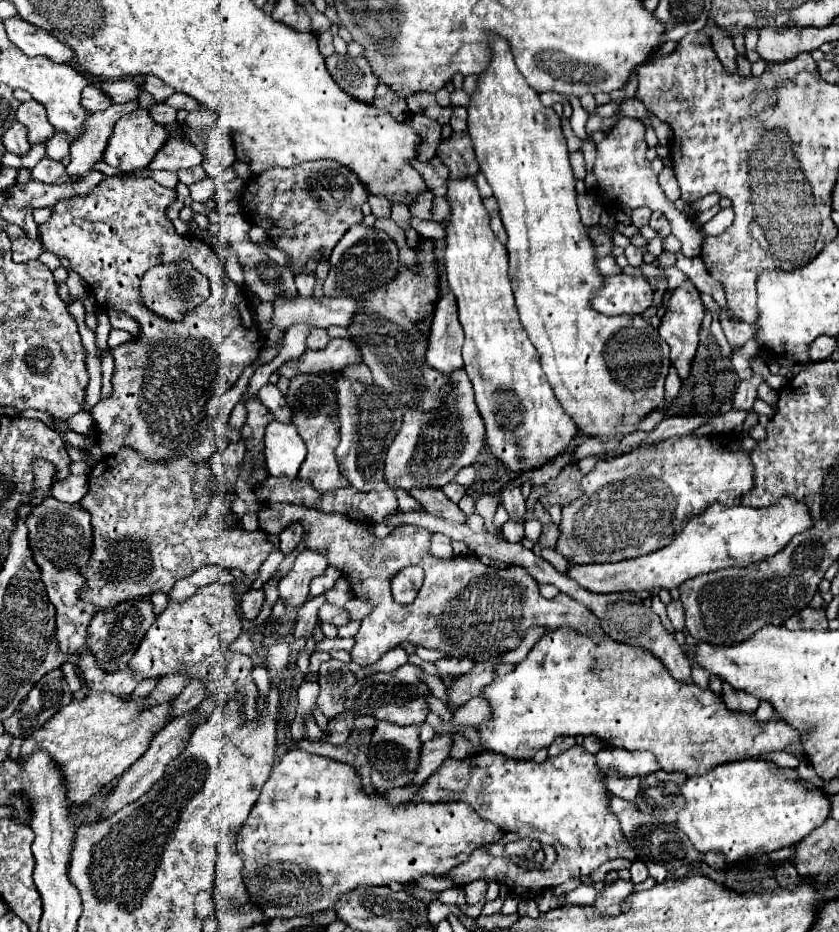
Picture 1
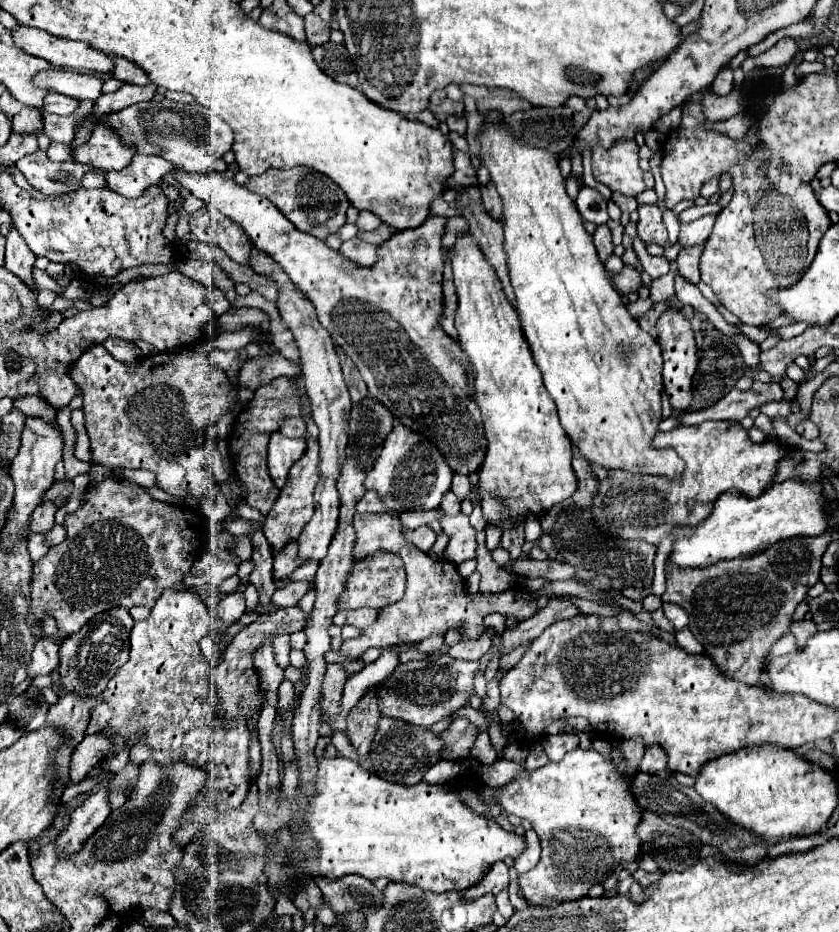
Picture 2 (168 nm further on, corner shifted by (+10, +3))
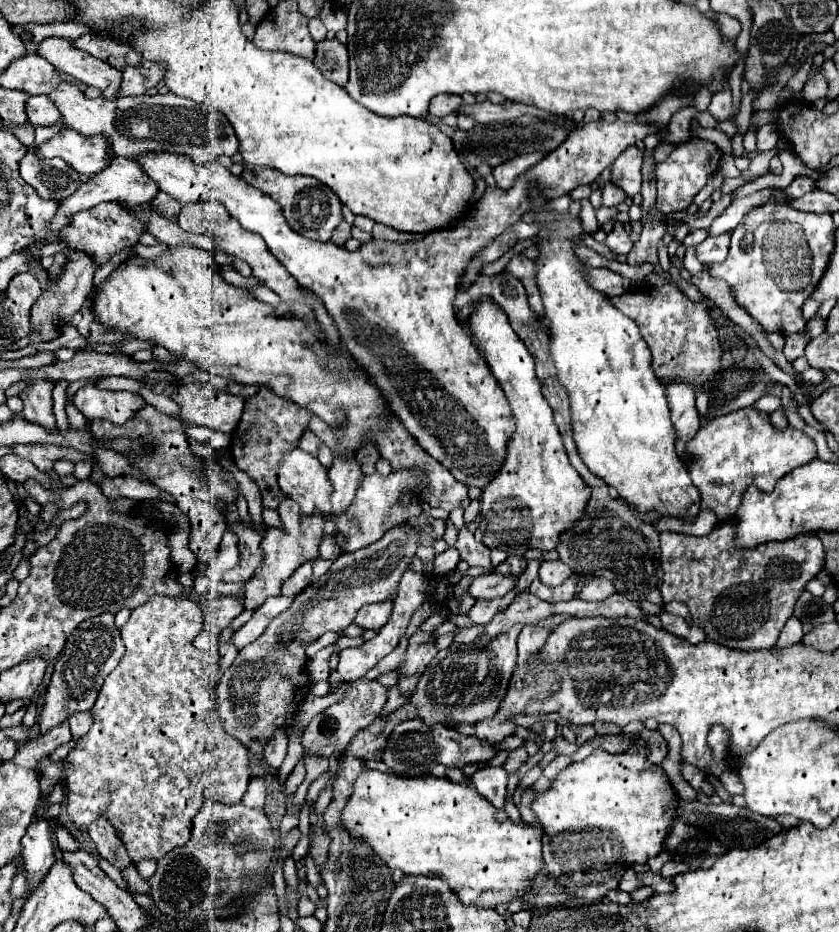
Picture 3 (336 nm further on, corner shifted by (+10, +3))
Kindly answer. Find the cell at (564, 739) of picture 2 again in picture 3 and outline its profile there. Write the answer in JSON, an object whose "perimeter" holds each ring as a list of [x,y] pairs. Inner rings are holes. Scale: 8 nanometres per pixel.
{"perimeter":[[[623,734],[619,736],[595,736],[593,740],[589,740],[585,746],[579,748],[579,752],[573,756],[573,760],[583,760],[589,754],[593,754],[595,750],[607,750],[607,752],[623,752],[629,746],[629,738],[625,738]]]}

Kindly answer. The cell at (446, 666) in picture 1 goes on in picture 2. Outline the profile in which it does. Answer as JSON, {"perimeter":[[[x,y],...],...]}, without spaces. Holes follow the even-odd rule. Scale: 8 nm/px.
{"perimeter":[[[485,636],[477,642],[459,642],[459,644],[451,646],[447,650],[447,656],[455,658],[455,660],[479,660],[481,654],[485,654],[489,648],[491,648],[491,638]]]}

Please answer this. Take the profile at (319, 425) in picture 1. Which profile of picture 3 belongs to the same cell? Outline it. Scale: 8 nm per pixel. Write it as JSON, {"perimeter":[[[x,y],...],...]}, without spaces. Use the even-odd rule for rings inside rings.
{"perimeter":[[[286,498],[279,506],[279,516],[285,526],[285,536],[279,528],[267,528],[261,548],[265,550],[265,562],[261,570],[245,584],[245,610],[257,610],[269,596],[279,596],[283,582],[305,562],[319,558],[319,542],[323,536],[323,520],[320,514],[306,515],[297,503]]]}

